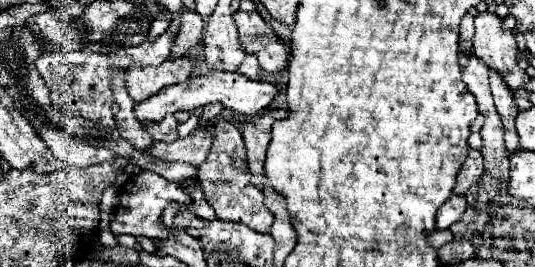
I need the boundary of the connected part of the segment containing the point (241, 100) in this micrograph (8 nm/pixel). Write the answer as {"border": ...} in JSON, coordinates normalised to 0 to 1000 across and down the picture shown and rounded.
{"border":[[[391,270],[383,285],[353,292],[342,315],[323,315],[316,330],[305,330],[305,345],[293,345],[290,360],[282,360],[271,382],[260,382],[252,397],[252,419],[256,419],[260,457],[271,457],[271,449],[293,449],[297,457],[312,427],[323,427],[331,412],[364,412],[364,404],[376,404],[376,397],[394,390],[394,382],[413,382],[421,404],[432,404],[447,427],[462,427],[462,434],[480,427],[484,434],[503,404],[503,390],[518,360],[518,345],[521,337],[514,315],[469,300],[469,292],[454,285],[450,270]]]}

